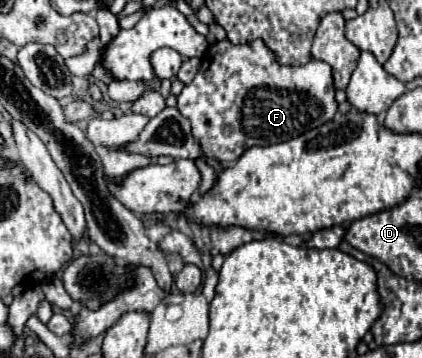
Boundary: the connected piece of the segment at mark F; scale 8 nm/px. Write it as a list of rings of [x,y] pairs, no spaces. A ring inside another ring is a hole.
[[[223,39],[213,43],[201,57],[201,67],[195,79],[185,85],[177,97],[177,109],[191,121],[193,135],[201,147],[205,147],[207,155],[213,155],[221,163],[235,163],[251,147],[283,143],[297,137],[297,133],[331,121],[337,111],[333,71],[319,59],[311,59],[307,65],[299,67],[281,65],[277,55],[265,45],[263,39],[255,39],[243,45],[233,45],[229,39]]]

